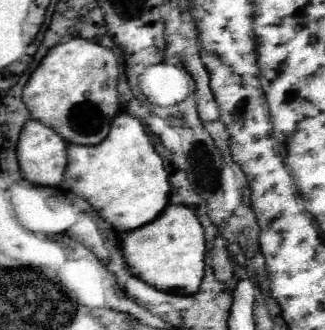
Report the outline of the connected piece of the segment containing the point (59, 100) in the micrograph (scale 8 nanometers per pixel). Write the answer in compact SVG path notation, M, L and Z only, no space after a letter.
M72 37L48 49L44 59L30 75L22 101L30 115L66 139L66 143L98 145L110 131L118 105L118 57L112 49L102 47L84 37Z

